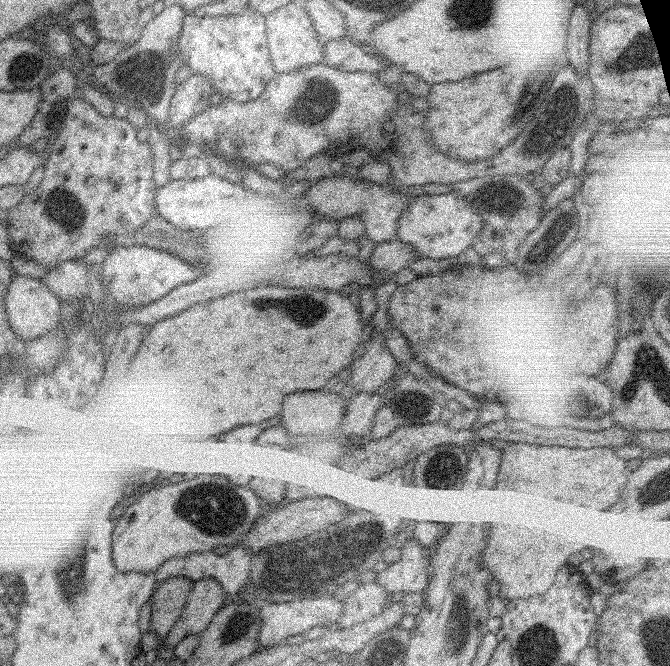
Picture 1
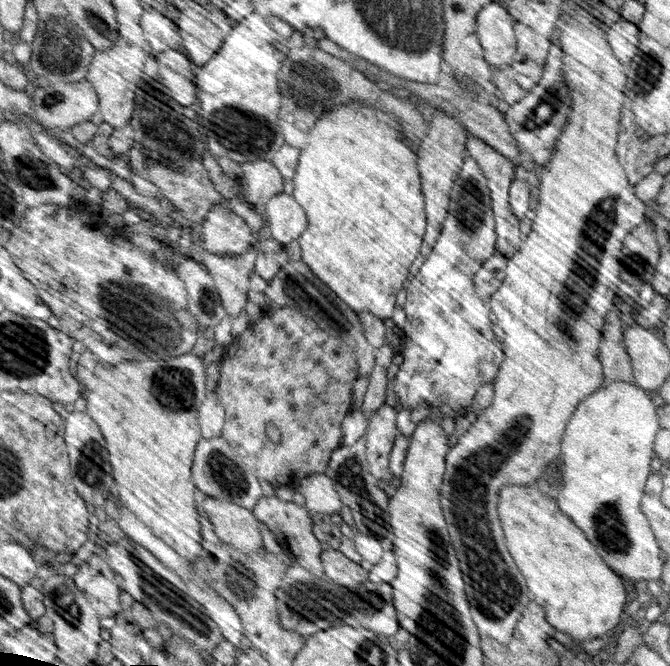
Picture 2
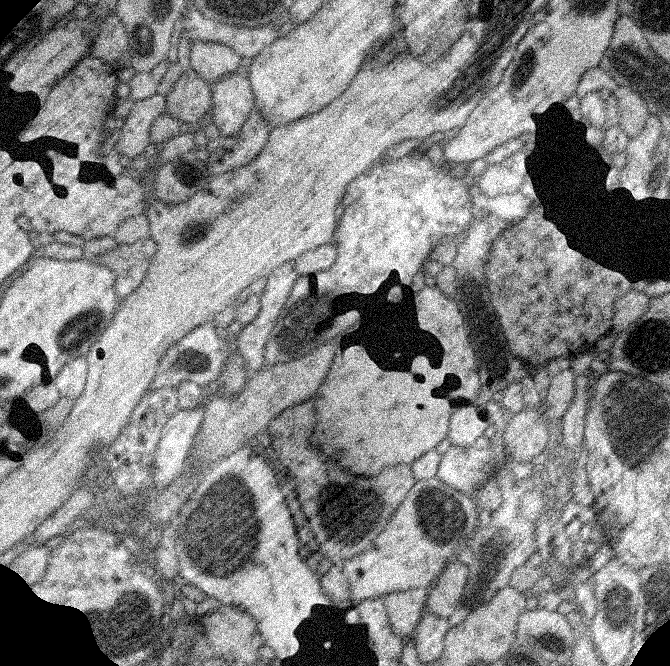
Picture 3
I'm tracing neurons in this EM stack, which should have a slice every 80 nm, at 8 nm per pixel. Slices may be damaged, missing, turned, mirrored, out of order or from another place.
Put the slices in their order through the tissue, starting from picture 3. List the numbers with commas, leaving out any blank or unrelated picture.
3, 2, 1

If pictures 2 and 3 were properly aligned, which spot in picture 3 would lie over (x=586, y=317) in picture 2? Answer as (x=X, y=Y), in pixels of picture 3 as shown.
(x=259, y=168)

